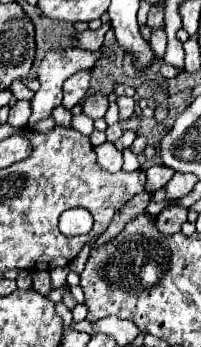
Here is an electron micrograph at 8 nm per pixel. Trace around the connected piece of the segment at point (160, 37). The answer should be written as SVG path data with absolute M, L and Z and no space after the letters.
M154 29L154 31L152 31L150 45L152 45L154 53L158 55L158 61L156 61L156 63L158 63L158 65L162 65L162 63L164 63L164 55L166 55L166 33L164 33L164 31Z

